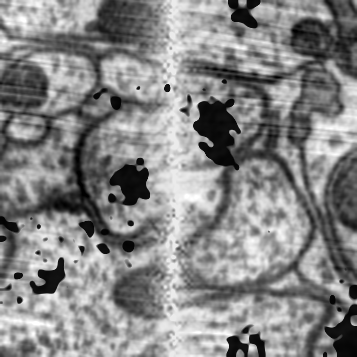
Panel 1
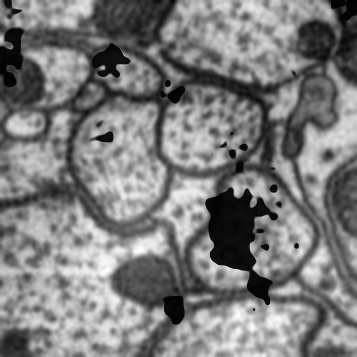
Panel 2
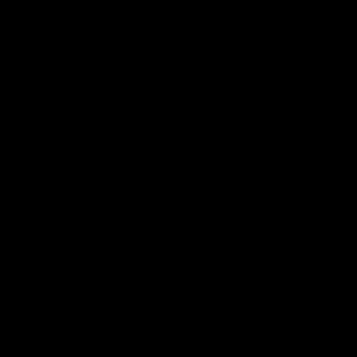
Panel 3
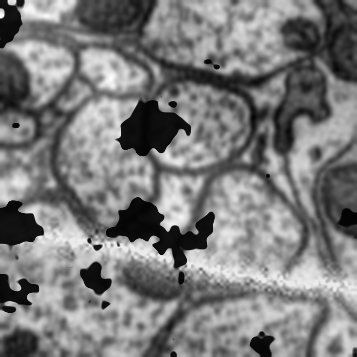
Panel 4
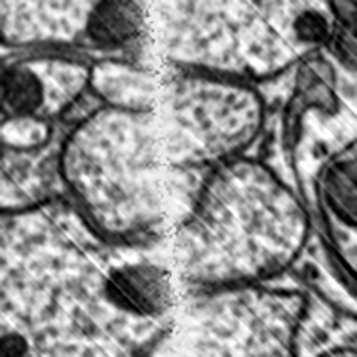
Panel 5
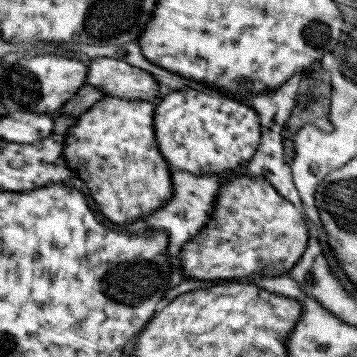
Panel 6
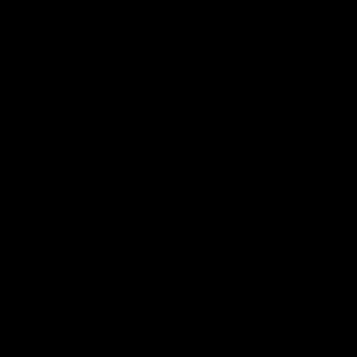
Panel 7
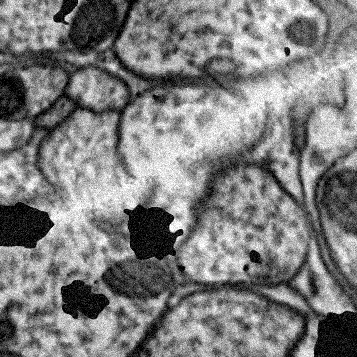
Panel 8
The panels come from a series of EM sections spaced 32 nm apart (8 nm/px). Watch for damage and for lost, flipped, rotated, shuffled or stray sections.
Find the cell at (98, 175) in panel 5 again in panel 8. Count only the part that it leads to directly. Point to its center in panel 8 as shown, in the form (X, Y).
(80, 158)

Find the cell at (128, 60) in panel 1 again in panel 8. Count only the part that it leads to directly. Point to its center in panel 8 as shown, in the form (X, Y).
(92, 88)

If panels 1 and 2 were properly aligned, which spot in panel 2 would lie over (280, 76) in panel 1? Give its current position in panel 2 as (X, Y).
(282, 84)

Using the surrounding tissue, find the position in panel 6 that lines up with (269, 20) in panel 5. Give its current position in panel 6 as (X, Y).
(275, 29)

